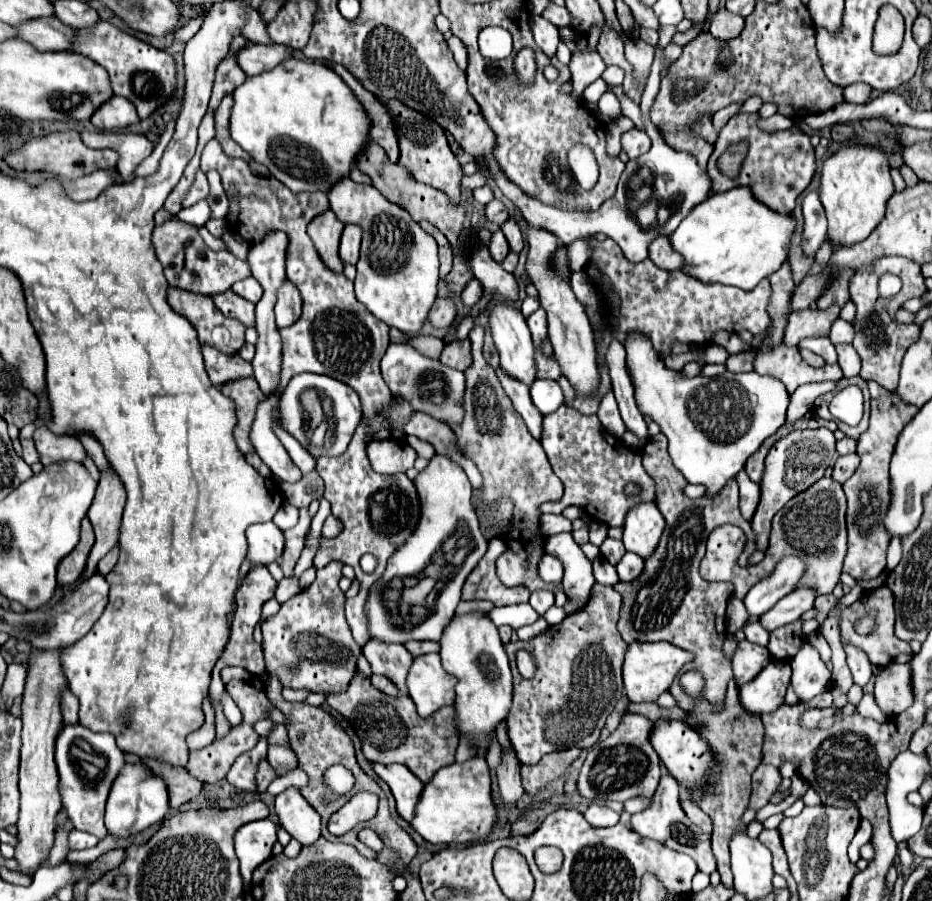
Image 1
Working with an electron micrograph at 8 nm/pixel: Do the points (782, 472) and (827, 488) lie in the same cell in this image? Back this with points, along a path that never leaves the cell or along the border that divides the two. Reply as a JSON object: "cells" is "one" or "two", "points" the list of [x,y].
{"cells":"two","points":[[778,513],[788,505],[791,498],[797,497],[797,494],[800,494],[803,490],[808,490],[815,482],[820,481],[824,477]]}

